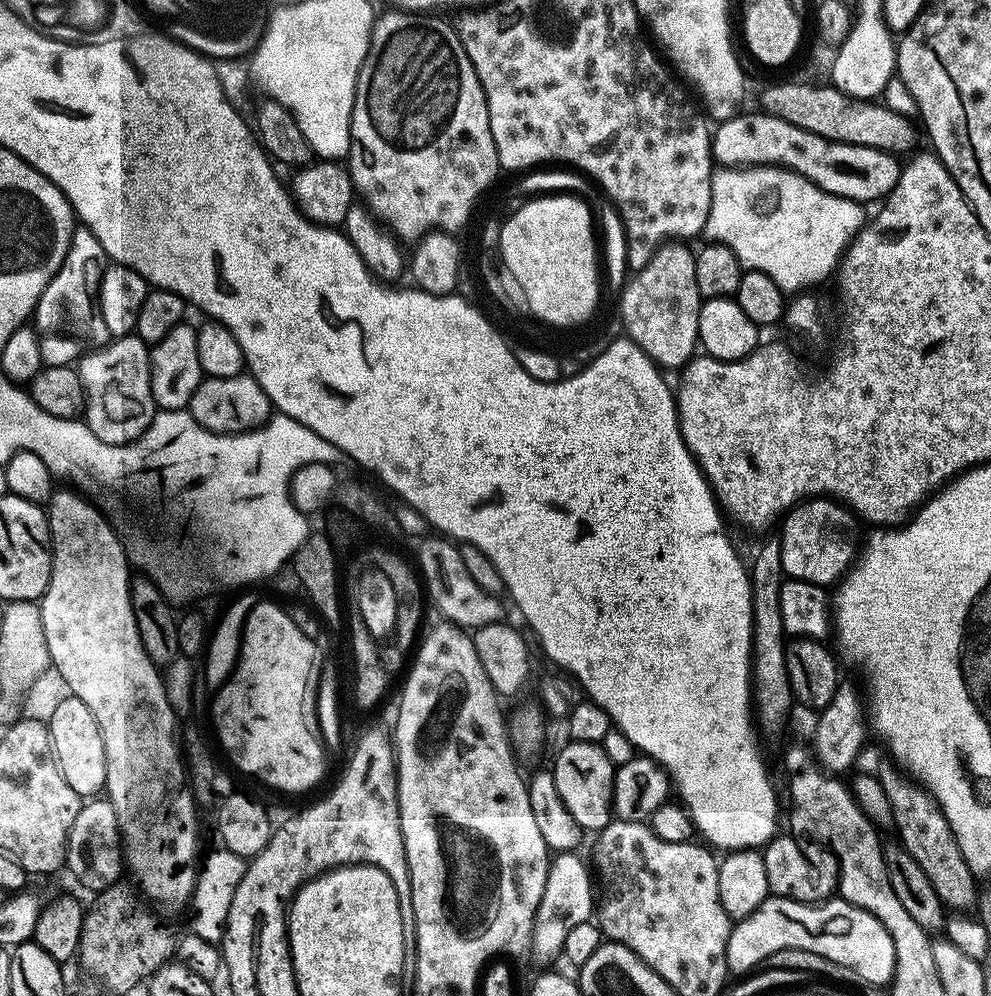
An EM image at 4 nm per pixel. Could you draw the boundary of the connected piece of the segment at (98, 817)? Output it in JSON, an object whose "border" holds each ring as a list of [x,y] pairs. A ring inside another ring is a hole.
{"border":[[[92,798],[81,803],[78,816],[70,826],[66,868],[92,894],[106,890],[121,879],[120,871],[123,873],[126,865],[120,842],[120,827],[118,818],[114,818],[114,806],[107,798]]]}

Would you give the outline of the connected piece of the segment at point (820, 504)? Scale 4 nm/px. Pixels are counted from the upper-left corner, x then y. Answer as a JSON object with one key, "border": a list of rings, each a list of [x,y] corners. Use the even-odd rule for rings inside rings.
{"border":[[[805,499],[783,517],[782,523],[784,528],[781,527],[779,533],[785,577],[821,586],[832,586],[857,563],[858,549],[862,544],[861,521],[851,508],[835,499]]]}

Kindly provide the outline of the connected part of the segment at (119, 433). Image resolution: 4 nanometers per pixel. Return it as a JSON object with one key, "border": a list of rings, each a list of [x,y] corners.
{"border":[[[135,334],[117,336],[107,342],[86,353],[78,363],[84,387],[82,419],[102,442],[129,444],[148,429],[158,411],[150,390],[150,348]]]}

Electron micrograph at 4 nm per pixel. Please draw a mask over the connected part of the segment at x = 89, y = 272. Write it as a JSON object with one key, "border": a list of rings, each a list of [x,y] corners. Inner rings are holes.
{"border":[[[83,226],[73,227],[64,261],[36,303],[35,327],[44,334],[61,332],[64,336],[88,336],[95,328],[99,329],[101,323],[96,311],[100,303],[100,273],[102,266],[108,263],[109,258],[102,250],[102,242],[94,238],[92,231]]]}

